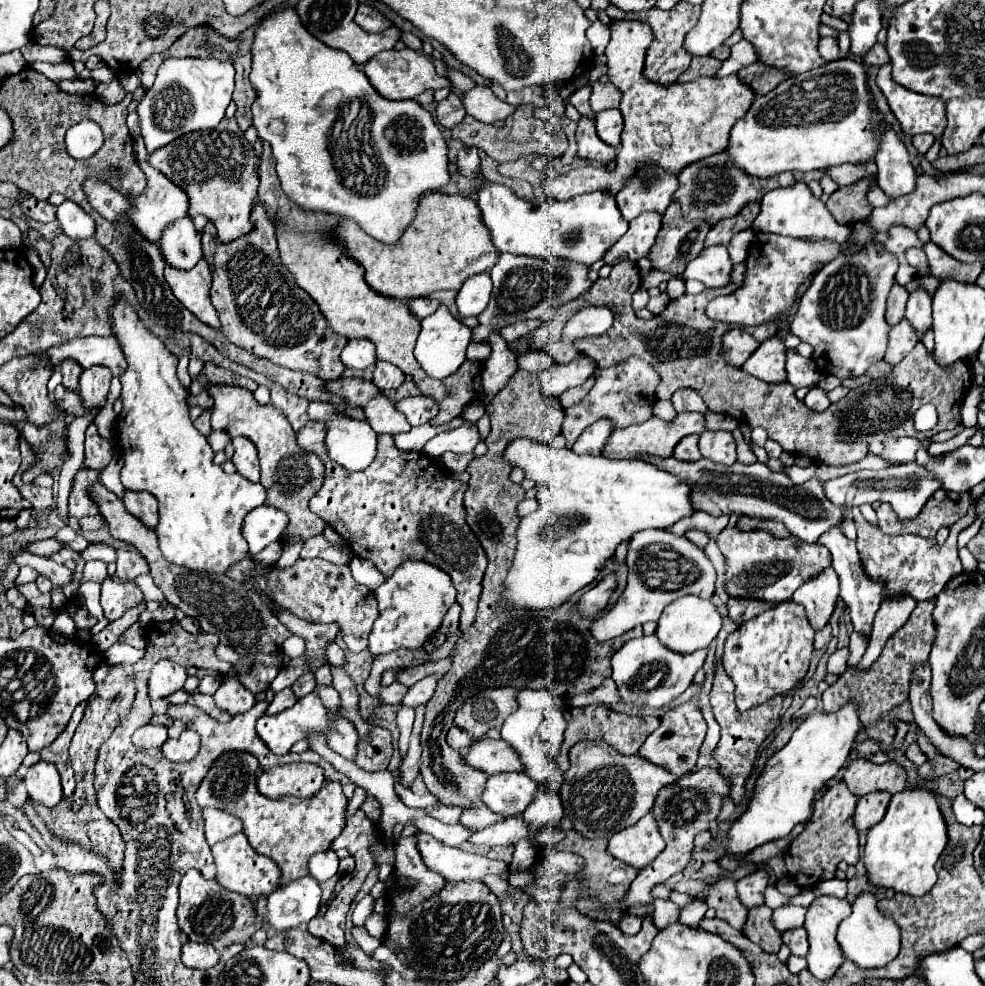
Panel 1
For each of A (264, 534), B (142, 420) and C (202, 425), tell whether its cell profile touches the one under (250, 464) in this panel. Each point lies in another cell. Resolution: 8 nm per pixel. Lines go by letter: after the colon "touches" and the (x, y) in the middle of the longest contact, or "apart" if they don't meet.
A: apart
B: touches (246, 478)
C: apart

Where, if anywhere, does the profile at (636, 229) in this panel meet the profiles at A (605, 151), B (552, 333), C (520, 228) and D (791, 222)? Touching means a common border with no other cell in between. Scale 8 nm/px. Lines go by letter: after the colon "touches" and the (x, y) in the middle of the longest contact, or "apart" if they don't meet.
A: apart
B: touches (624, 257)
C: touches (616, 240)
D: apart

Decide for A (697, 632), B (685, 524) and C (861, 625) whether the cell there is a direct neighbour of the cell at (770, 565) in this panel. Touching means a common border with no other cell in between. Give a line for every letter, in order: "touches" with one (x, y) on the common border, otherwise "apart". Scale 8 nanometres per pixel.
A: apart
B: touches (721, 532)
C: touches (828, 551)

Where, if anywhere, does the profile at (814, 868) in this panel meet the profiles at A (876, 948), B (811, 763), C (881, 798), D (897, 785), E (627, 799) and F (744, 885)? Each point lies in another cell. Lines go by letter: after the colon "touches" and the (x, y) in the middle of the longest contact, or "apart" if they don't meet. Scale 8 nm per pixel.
A: apart
B: touches (811, 812)
C: touches (853, 817)
D: touches (848, 789)
E: apart
F: apart

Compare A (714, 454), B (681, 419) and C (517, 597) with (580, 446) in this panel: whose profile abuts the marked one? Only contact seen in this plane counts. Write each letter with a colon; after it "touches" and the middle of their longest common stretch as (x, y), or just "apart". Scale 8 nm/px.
A: apart
B: touches (607, 440)
C: touches (586, 453)

